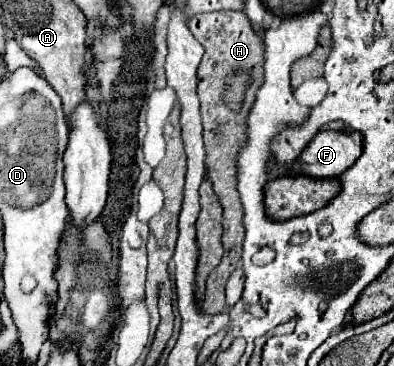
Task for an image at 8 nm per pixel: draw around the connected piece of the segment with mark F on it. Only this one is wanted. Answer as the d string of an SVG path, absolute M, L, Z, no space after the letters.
M316 132L316 136L306 144L306 148L300 152L296 166L286 168L278 164L276 158L268 160L268 172L270 176L282 176L282 174L304 174L312 178L336 178L340 172L344 172L348 166L356 162L356 156L360 156L360 142L362 136L358 132Z

